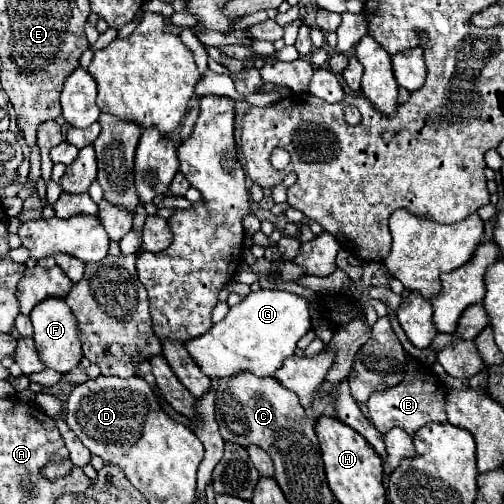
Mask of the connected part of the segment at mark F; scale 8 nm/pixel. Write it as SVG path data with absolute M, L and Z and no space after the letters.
M46 299L44 303L38 303L32 313L30 313L32 325L34 325L34 343L36 343L36 351L38 357L42 359L42 363L48 369L58 371L60 375L70 373L82 359L82 347L78 341L78 323L72 317L70 307L66 305L64 299Z

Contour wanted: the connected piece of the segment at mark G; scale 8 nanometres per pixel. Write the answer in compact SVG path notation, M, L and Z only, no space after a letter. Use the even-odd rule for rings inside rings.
M260 289L256 293L250 293L242 303L230 307L228 315L220 323L214 323L208 333L186 341L184 347L196 361L196 365L202 369L202 373L210 379L234 377L244 371L250 371L258 377L272 377L276 369L280 369L280 363L286 357L294 355L296 343L308 329L310 329L310 313L308 313L308 301L304 297L280 289Z

